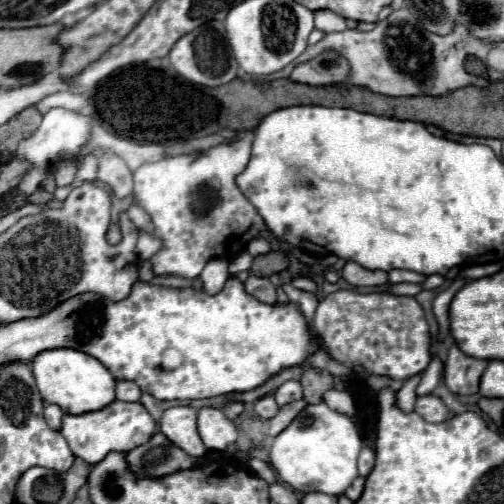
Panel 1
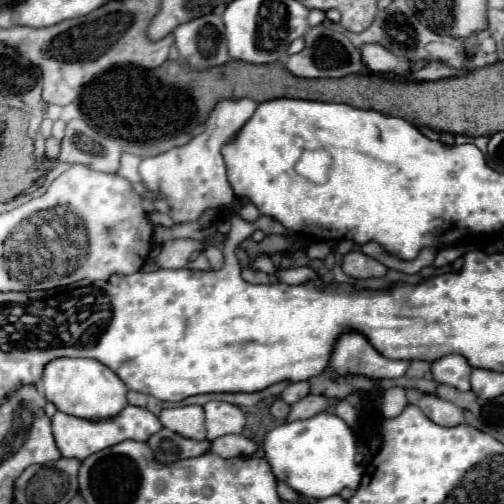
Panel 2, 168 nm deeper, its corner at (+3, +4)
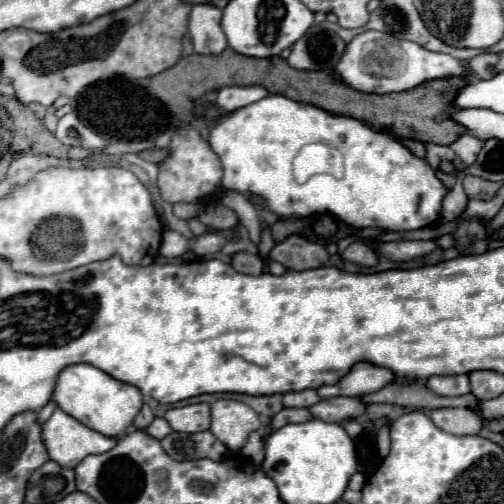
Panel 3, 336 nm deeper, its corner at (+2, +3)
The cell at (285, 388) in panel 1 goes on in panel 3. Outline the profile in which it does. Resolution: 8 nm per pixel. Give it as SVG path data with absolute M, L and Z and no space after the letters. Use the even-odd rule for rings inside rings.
M305 389L305 391L291 391L283 395L283 405L285 407L311 407L319 401L319 395L315 389Z

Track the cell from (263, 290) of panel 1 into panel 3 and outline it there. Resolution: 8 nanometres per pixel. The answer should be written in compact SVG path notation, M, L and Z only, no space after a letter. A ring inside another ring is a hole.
M235 253L231 265L235 271L245 275L261 275L265 271L265 261L259 255L251 253Z

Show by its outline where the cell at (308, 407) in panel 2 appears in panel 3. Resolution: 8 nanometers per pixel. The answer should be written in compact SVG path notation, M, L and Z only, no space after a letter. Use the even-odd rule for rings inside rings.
M331 397L331 399L321 399L319 403L311 405L309 413L321 421L341 423L345 419L353 419L361 415L363 409L365 405L359 403L357 397Z

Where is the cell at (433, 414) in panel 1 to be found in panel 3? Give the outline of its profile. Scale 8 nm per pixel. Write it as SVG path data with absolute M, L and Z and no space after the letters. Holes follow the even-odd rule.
M431 409L431 421L453 435L477 435L483 427L483 421L471 409Z

